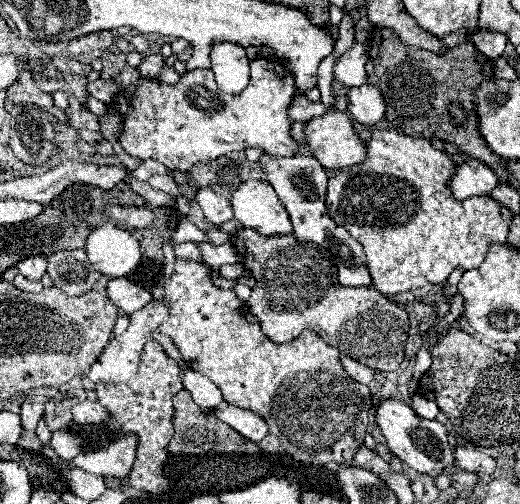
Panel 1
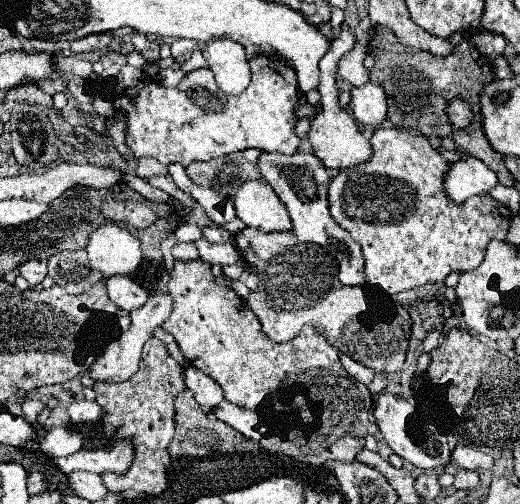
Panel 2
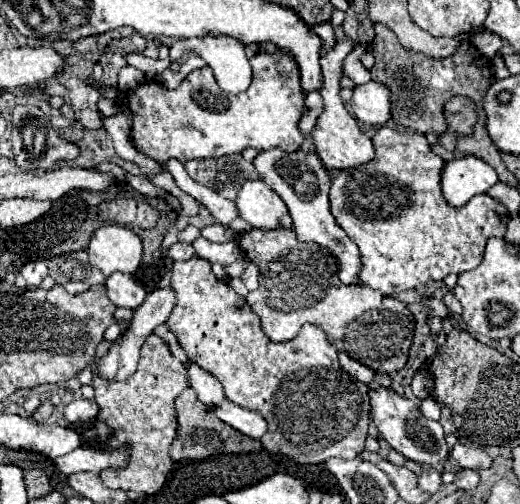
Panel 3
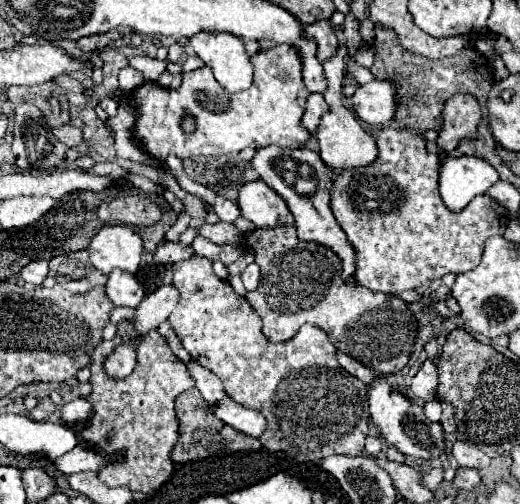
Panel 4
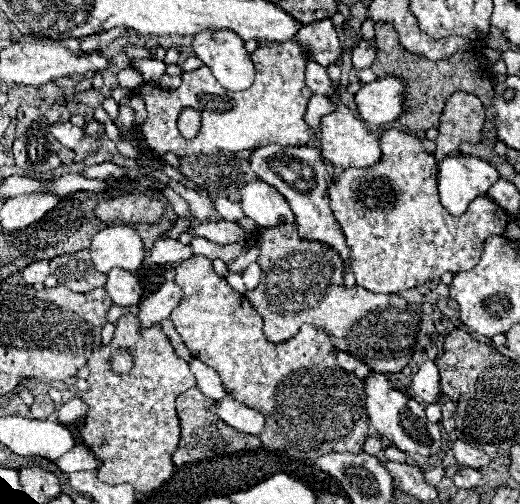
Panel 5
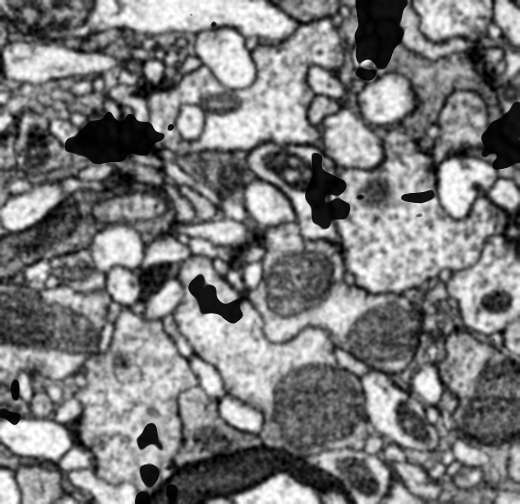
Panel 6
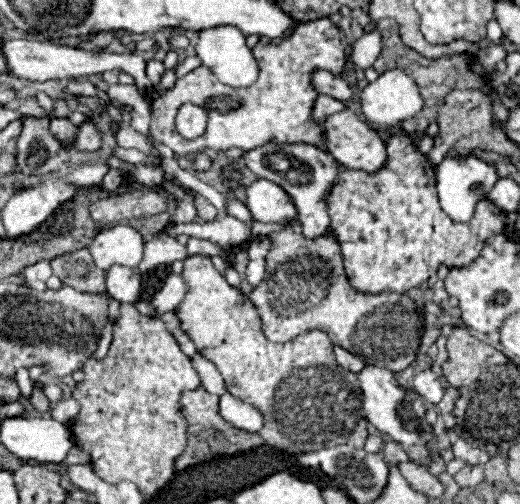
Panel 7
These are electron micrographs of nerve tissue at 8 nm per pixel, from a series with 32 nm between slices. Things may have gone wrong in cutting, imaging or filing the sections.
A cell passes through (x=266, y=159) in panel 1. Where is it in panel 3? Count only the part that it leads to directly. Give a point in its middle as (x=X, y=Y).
(x=301, y=180)

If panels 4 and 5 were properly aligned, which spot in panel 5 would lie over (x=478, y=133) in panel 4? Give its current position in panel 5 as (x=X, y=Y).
(x=478, y=133)

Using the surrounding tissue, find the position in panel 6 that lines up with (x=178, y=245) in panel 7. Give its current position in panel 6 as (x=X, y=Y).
(x=178, y=245)

